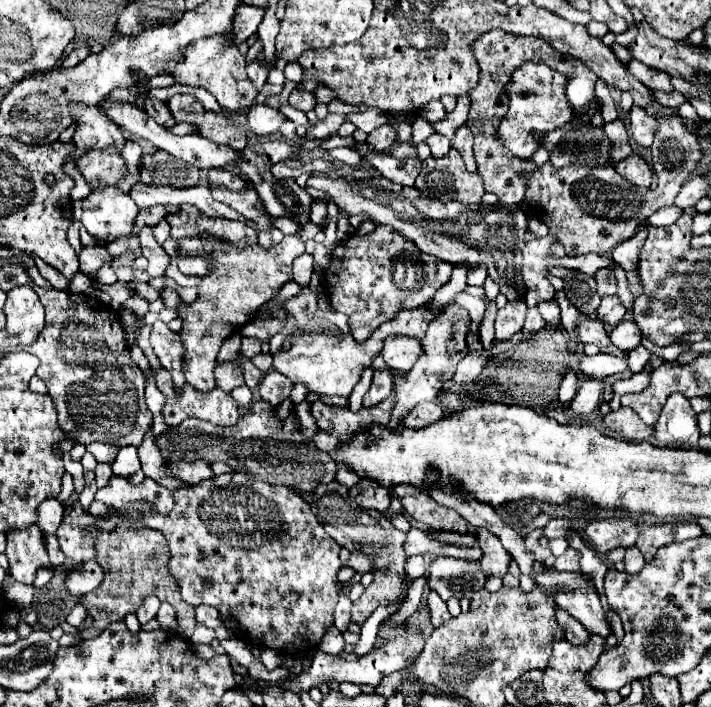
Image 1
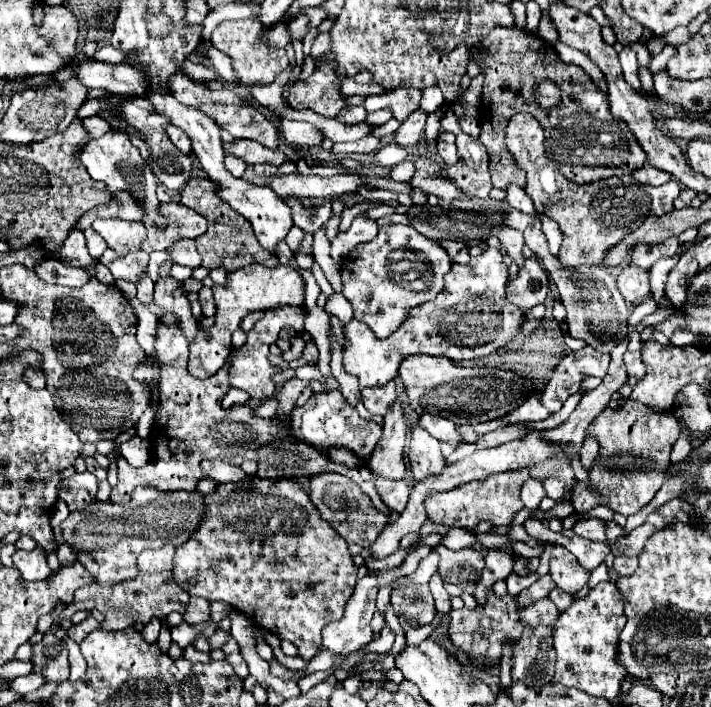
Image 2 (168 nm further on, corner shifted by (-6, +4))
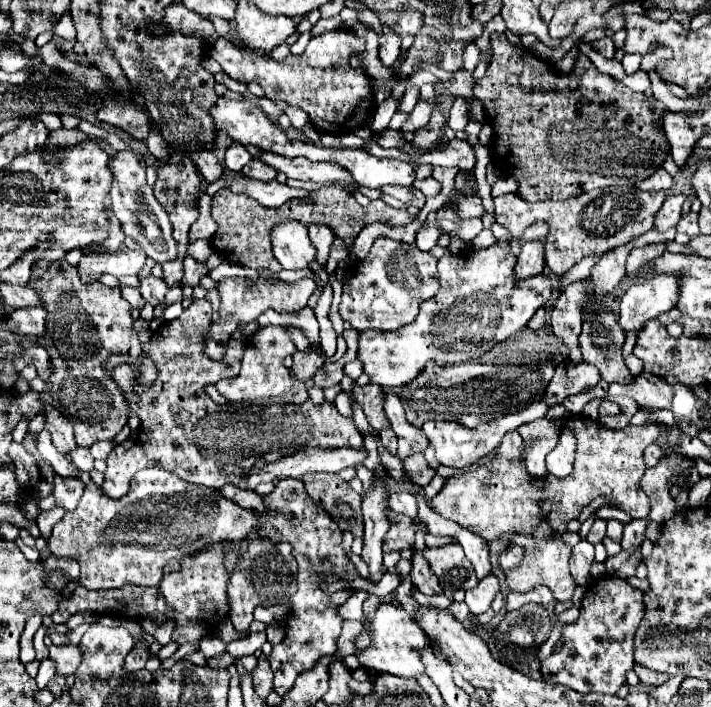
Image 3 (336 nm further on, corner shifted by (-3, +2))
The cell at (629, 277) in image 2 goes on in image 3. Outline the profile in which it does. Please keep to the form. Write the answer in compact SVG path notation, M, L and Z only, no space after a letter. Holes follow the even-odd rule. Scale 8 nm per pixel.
M655 244L655 246L631 250L631 254L627 258L627 274L631 278L643 276L647 270L647 262L653 258L659 258L663 252L665 252L665 244Z

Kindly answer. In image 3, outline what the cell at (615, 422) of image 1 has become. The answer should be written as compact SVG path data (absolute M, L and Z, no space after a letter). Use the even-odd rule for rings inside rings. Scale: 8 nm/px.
M575 416L575 418L563 420L563 428L569 428L577 440L573 472L567 478L555 478L551 474L547 474L545 478L531 476L527 472L523 456L521 456L523 454L523 438L515 430L515 432L505 434L505 438L499 446L499 452L491 462L487 462L485 466L481 466L477 470L447 478L443 490L433 498L433 510L439 516L449 518L475 534L481 532L487 542L501 540L507 548L511 548L511 546L523 548L523 560L515 568L515 576L505 576L507 586L511 590L527 592L537 584L545 584L553 592L555 600L559 600L559 602L571 600L573 592L575 592L575 580L571 578L571 572L569 572L571 546L563 544L563 540L561 540L561 536L567 532L565 524L573 518L579 518L581 510L585 506L589 506L589 502L595 500L597 496L615 498L621 504L621 508L625 508L625 512L629 512L633 518L645 518L649 514L651 506L649 506L647 494L643 490L639 490L639 480L645 474L643 450L649 444L653 444L659 436L657 426L627 426L623 430L613 430L613 428L607 428L599 422L595 422L595 420L589 420L587 416Z

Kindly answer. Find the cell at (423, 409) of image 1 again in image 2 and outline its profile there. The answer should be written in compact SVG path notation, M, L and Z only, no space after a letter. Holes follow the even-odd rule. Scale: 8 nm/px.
M426 408L420 414L420 424L422 424L422 428L426 428L438 440L446 440L446 442L452 442L452 444L460 440L458 432L456 432L456 424L452 420L446 420L440 414L432 414Z

